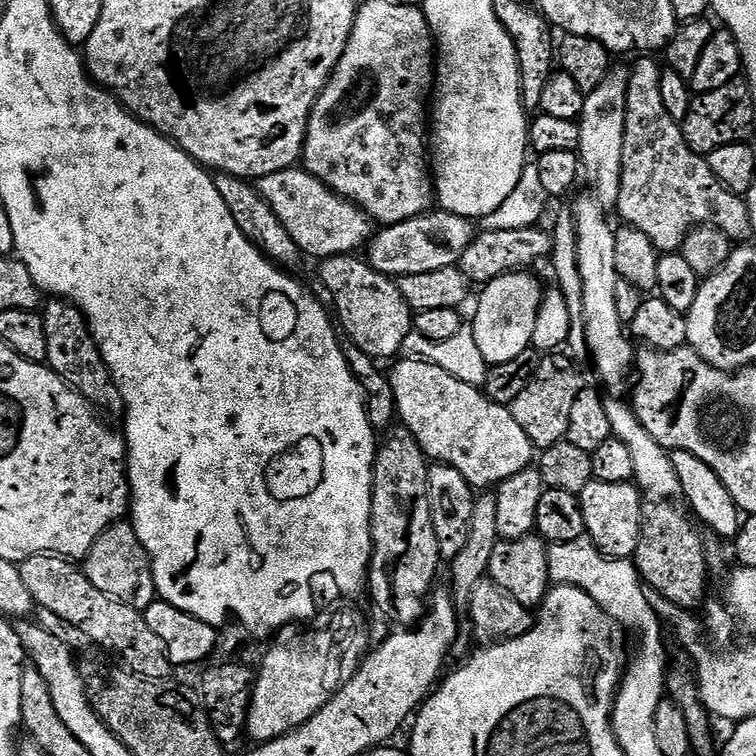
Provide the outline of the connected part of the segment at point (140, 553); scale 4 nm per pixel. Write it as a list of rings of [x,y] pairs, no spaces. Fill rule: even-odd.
[[[117,522],[111,524],[107,530],[90,546],[87,556],[82,561],[82,571],[102,594],[122,602],[139,612],[145,610],[158,598],[156,583],[152,577],[152,560],[146,554],[142,542],[131,523]]]

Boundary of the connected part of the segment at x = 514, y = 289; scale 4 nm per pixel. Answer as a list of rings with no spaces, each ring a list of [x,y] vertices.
[[[528,270],[511,272],[483,285],[481,292],[484,293],[476,304],[476,317],[470,320],[470,325],[474,341],[488,366],[510,362],[510,358],[518,358],[518,354],[532,348],[534,318],[538,316],[542,299],[542,287],[532,275]]]

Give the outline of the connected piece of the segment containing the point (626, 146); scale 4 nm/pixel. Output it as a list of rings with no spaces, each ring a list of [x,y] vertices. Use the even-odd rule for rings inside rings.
[[[640,58],[636,65],[631,65],[626,90],[626,130],[622,142],[622,182],[615,211],[625,225],[634,230],[642,230],[650,242],[654,242],[656,251],[661,254],[679,253],[682,242],[690,230],[701,224],[722,230],[733,242],[744,242],[753,235],[750,230],[750,214],[742,196],[735,196],[710,170],[707,159],[692,152],[684,141],[683,127],[666,112],[663,106],[659,86],[661,65],[656,65],[652,58]]]

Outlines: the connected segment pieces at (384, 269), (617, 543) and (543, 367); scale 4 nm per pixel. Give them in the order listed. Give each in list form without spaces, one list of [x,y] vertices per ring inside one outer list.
[[[429,210],[423,216],[415,216],[406,222],[398,222],[397,224],[381,227],[366,245],[368,265],[384,276],[393,278],[409,276],[410,274],[430,274],[434,270],[457,267],[462,254],[466,254],[466,246],[470,246],[472,241],[474,235],[472,224],[473,221],[466,216],[459,216],[453,212],[445,212],[443,210]]]
[[[592,480],[586,486],[586,490],[578,493],[578,499],[584,519],[584,531],[588,539],[594,542],[597,550],[611,560],[635,557],[642,530],[642,510],[645,505],[639,487],[635,483]]]
[[[567,354],[545,355],[530,382],[526,382],[526,390],[514,398],[510,406],[512,417],[518,426],[522,426],[522,430],[526,430],[526,438],[530,438],[533,449],[549,448],[567,437],[570,409],[574,406],[574,398],[578,398],[582,390],[580,372],[575,367],[579,368]]]

